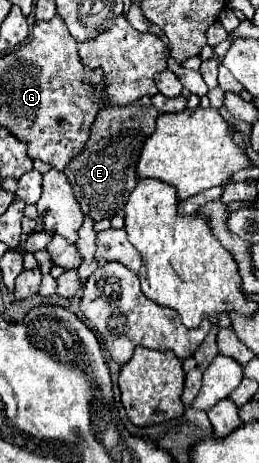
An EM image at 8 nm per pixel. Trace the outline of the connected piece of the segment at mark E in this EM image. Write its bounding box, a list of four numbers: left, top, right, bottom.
[64,95,158,221]

